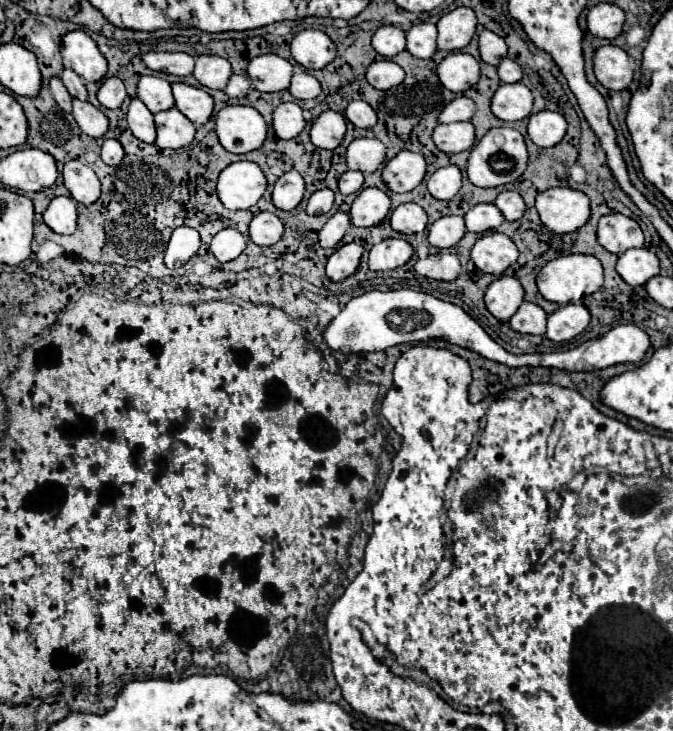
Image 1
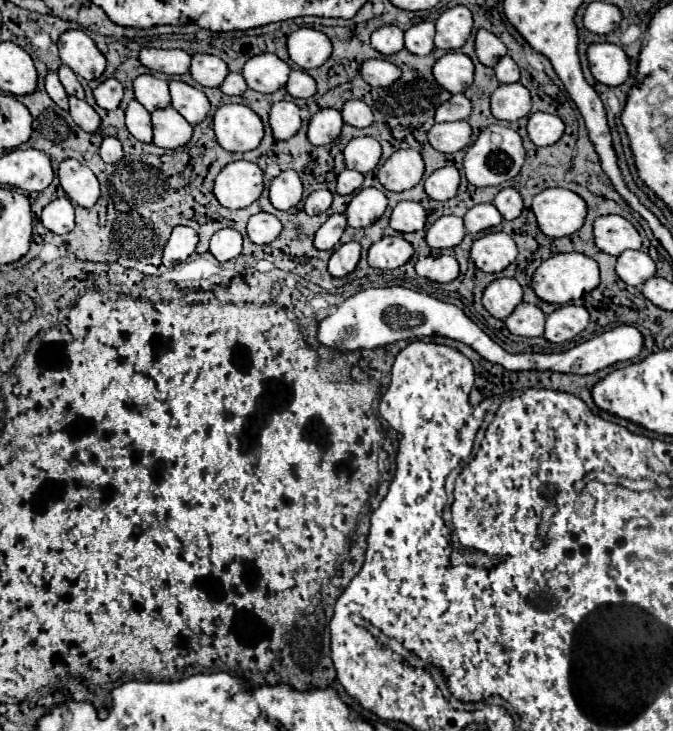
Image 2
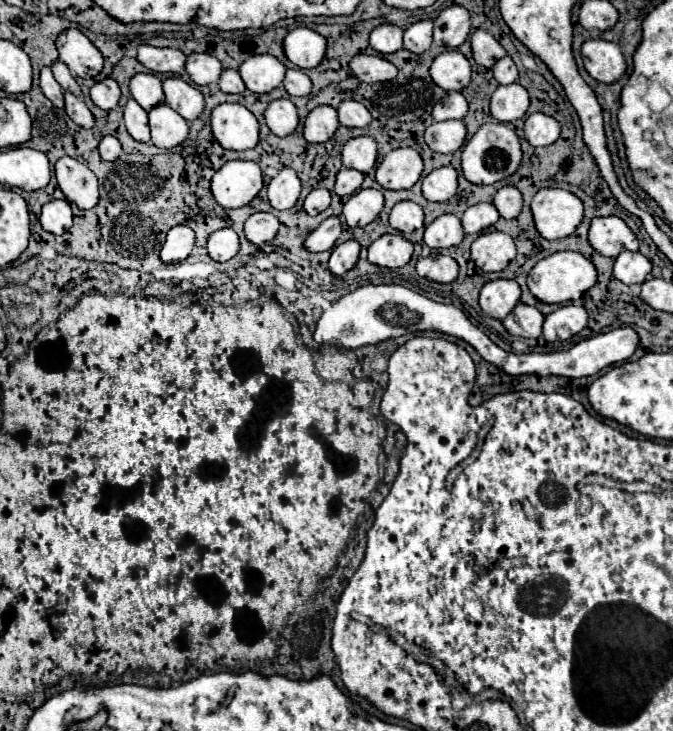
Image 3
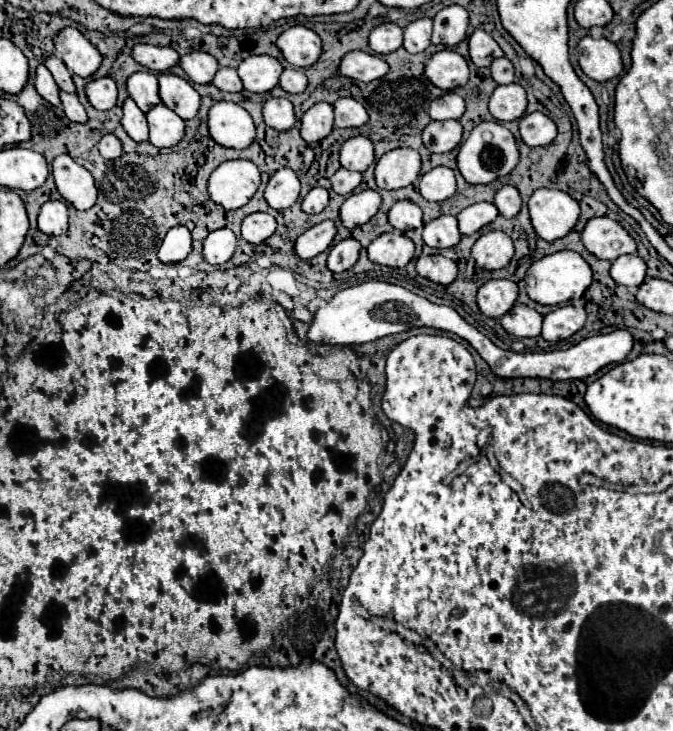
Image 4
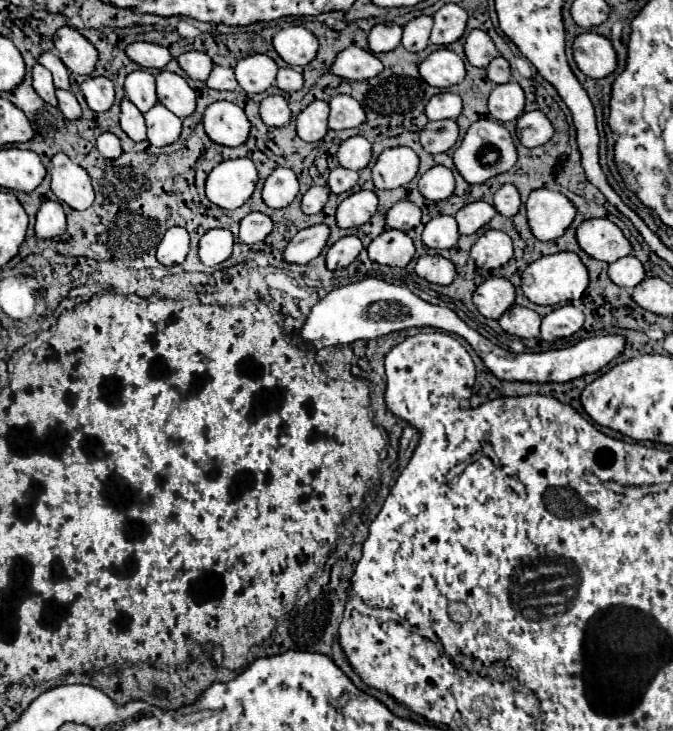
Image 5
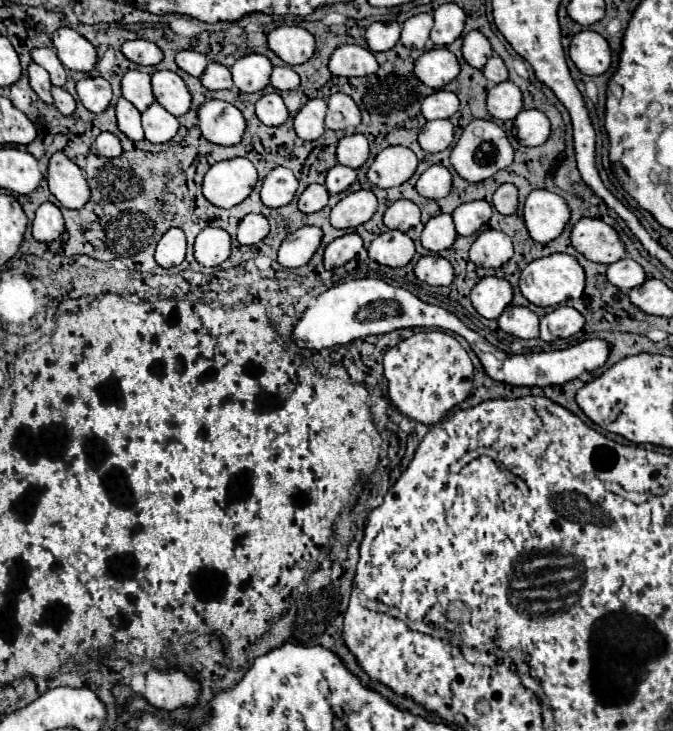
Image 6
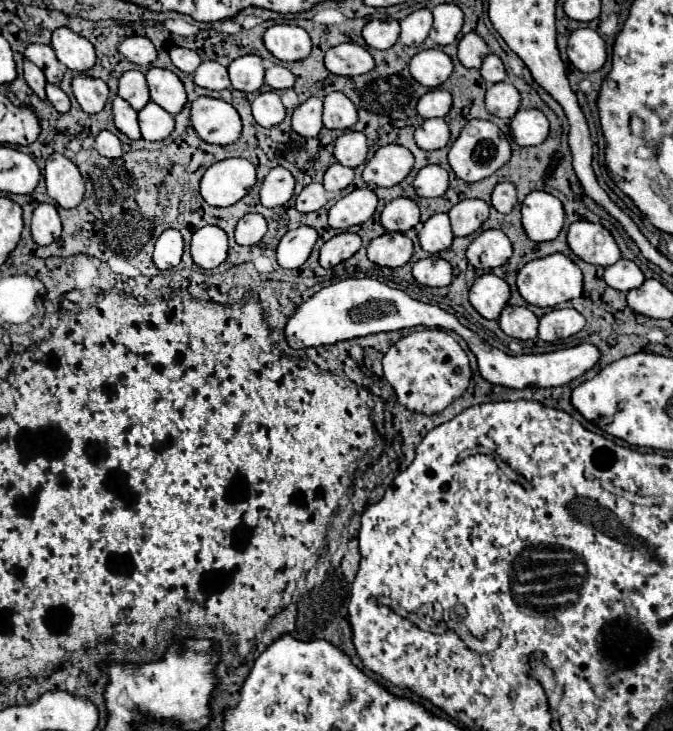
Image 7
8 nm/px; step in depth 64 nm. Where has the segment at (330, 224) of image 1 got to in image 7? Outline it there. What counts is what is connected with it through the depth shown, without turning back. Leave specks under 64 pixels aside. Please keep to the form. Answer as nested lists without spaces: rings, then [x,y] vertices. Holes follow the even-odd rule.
[[[308,226],[286,232],[278,244],[278,264],[282,268],[300,268],[308,260],[316,240],[318,232]]]

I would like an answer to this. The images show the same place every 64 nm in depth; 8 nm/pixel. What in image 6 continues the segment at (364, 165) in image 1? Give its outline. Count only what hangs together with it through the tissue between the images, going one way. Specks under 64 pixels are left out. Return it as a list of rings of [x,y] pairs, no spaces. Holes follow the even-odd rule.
[[[348,134],[338,142],[336,156],[342,166],[358,170],[370,156],[368,140],[362,134]]]

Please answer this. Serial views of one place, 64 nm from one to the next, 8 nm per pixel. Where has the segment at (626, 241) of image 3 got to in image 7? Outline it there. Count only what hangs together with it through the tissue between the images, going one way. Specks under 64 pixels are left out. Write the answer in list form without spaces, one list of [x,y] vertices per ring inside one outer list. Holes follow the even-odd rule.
[[[580,220],[570,226],[568,244],[572,252],[588,264],[606,268],[622,258],[614,236],[602,224],[594,224],[588,220]]]

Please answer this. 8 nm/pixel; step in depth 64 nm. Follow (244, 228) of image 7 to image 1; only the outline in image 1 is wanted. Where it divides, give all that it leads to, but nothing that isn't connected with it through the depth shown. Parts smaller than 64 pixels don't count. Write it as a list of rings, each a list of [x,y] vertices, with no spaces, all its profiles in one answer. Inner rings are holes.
[[[260,212],[250,222],[250,240],[258,246],[272,246],[284,234],[282,220],[272,212]]]

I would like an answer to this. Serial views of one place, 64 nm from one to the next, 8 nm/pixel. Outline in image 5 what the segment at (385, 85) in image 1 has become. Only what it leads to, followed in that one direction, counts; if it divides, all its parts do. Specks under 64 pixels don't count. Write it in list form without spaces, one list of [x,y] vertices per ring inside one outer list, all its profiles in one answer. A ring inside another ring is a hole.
[[[350,46],[336,56],[336,62],[330,72],[348,80],[370,80],[378,76],[382,70],[384,66],[372,52]]]

